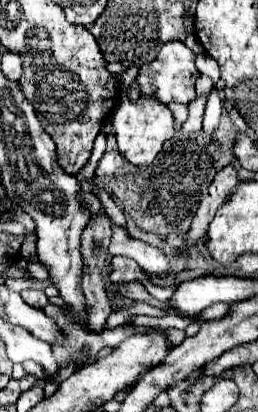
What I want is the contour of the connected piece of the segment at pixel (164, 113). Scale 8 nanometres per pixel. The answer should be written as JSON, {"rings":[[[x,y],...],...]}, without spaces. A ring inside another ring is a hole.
{"rings":[[[126,92],[120,94],[118,106],[114,108],[110,122],[114,124],[114,134],[116,134],[122,156],[130,164],[140,168],[146,168],[158,156],[162,144],[174,134],[174,118],[166,104],[162,104],[156,98],[144,98],[144,96],[140,96],[136,102],[130,102]]]}

